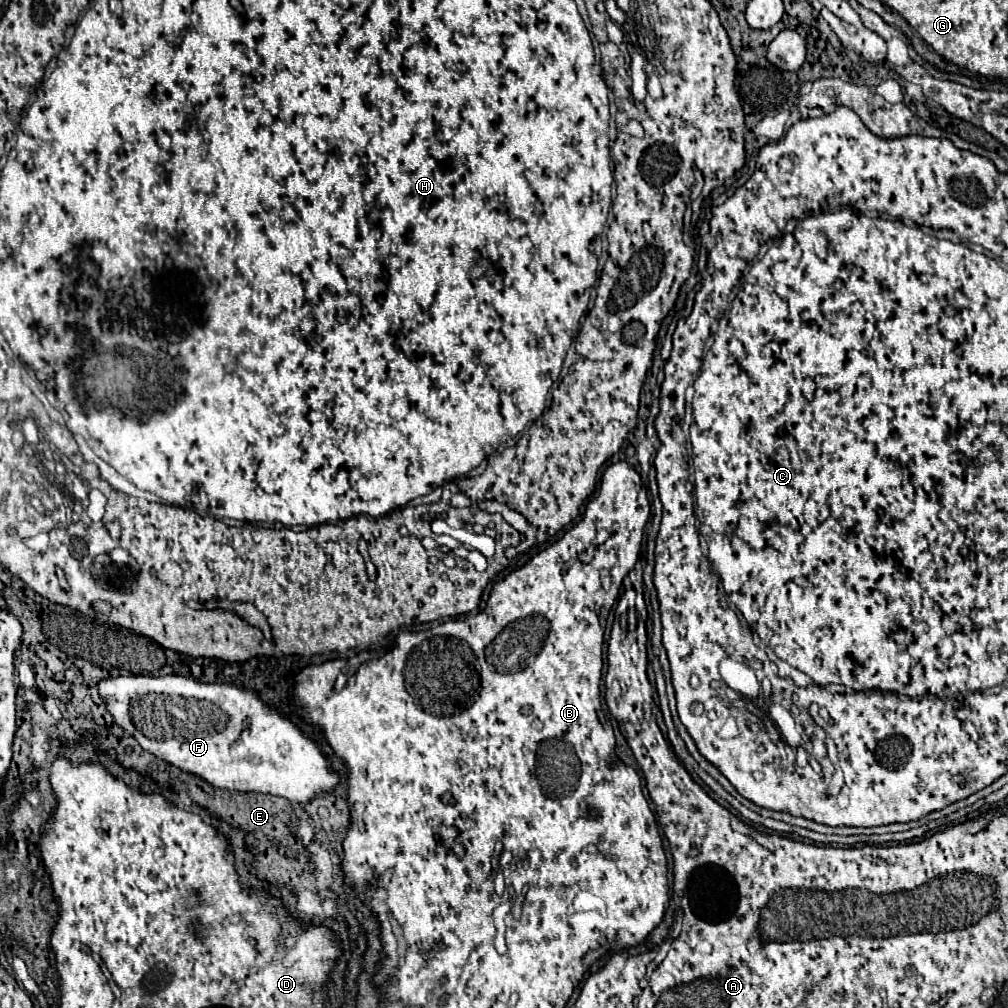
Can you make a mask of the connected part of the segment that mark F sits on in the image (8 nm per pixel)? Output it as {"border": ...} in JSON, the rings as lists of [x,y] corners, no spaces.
{"border":[[[119,675],[107,677],[97,683],[99,697],[103,699],[113,723],[129,731],[137,743],[155,757],[205,779],[209,785],[231,791],[271,793],[289,799],[291,803],[307,803],[319,793],[329,793],[339,777],[329,769],[327,759],[317,745],[309,741],[297,725],[267,707],[253,691],[235,685],[209,685],[179,675],[149,677],[149,675]]]}

